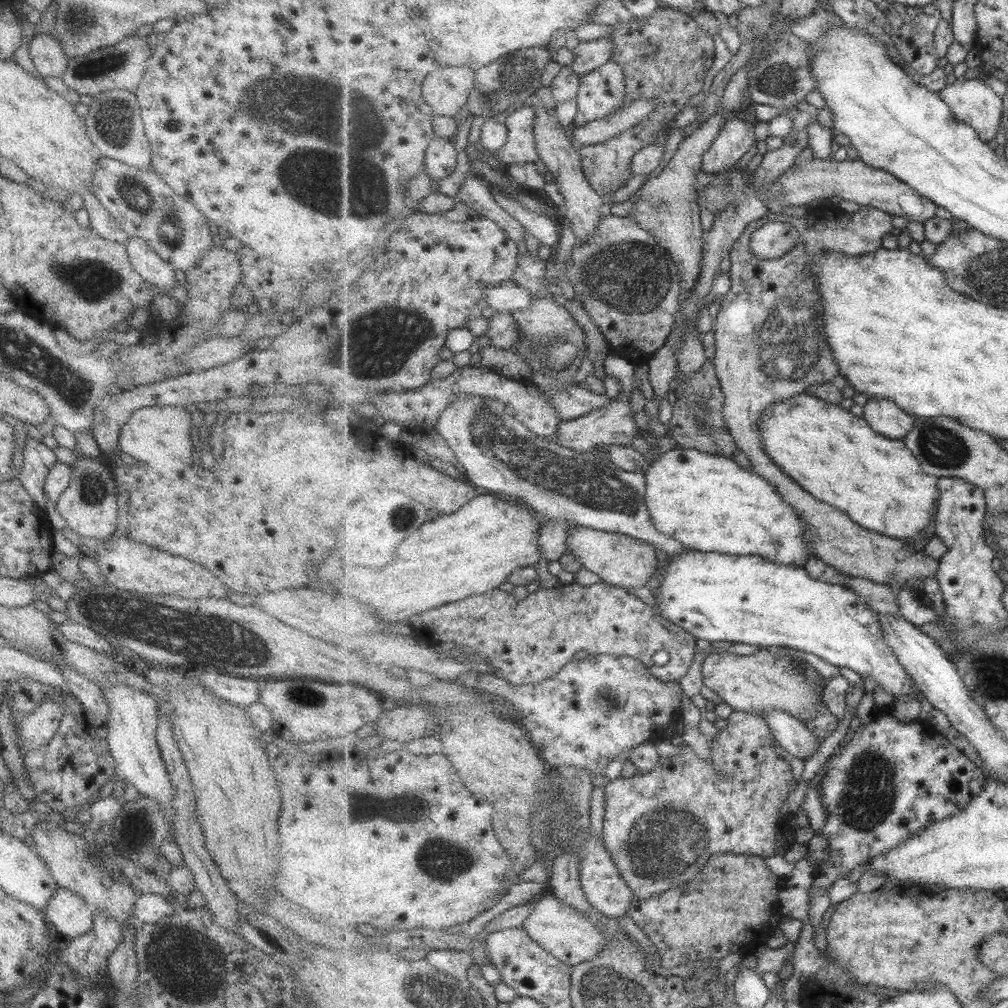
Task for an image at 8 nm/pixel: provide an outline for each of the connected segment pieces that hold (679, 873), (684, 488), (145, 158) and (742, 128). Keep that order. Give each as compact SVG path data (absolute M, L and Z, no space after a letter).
M735 710L723 723L724 728L718 729L719 735L717 734L717 737L713 737L712 740L707 742L711 759L703 760L698 758L695 750L689 744L681 743L680 748L683 751L679 755L675 755L675 757L661 757L661 761L659 761L659 765L655 769L645 771L645 773L637 772L629 778L617 777L604 787L606 807L603 818L603 838L609 853L612 854L613 861L619 867L621 877L625 879L625 882L629 883L629 887L633 890L634 898L648 899L657 893L664 893L669 889L688 884L691 878L695 878L703 870L703 866L713 858L713 855L719 853L757 855L765 858L785 854L786 851L779 849L779 830L783 830L784 827L789 828L788 821L791 814L784 817L781 810L783 810L783 804L789 800L789 794L796 787L793 768L791 768L791 764L787 760L777 754L777 750L773 746L776 738L773 736L773 731L763 715Z
M677 445L649 466L646 479L646 503L655 527L662 534L681 541L688 550L737 556L761 555L771 562L801 567L805 566L809 556L814 556L809 549L806 530L810 528L806 521L800 518L768 479L746 470L733 458Z
M109 89L92 97L84 124L89 140L97 154L133 166L137 170L150 168L150 144L147 142L134 92L127 89Z
M734 117L723 126L707 154L703 154L702 171L713 175L725 172L735 166L757 141L756 124Z

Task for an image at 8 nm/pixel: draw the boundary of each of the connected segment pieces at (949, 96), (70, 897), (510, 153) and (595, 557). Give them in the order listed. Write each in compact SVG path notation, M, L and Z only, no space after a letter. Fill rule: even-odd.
M959 78L938 94L948 102L957 119L971 125L986 143L993 144L1005 118L1003 96L997 96L978 78Z
M57 886L47 900L43 913L49 918L52 931L63 940L73 940L91 931L91 906L71 890Z
M531 103L511 109L505 123L509 131L507 144L495 154L499 162L508 167L513 163L541 160L534 130L537 114L538 111Z
M571 524L567 537L567 550L574 555L574 561L597 574L606 583L623 589L641 588L653 580L659 570L655 546L625 534L607 533L585 526Z

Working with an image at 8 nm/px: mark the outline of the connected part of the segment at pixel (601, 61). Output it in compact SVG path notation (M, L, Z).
M607 38L581 42L571 52L573 62L570 66L582 77L612 61L614 43Z

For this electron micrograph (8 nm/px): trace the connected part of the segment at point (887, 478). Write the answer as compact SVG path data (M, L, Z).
M807 393L767 408L761 416L760 431L769 457L787 475L814 498L844 511L856 524L891 538L909 540L915 547L921 547L934 534L940 479L924 472L920 460L903 439L887 438L873 430L863 416Z

